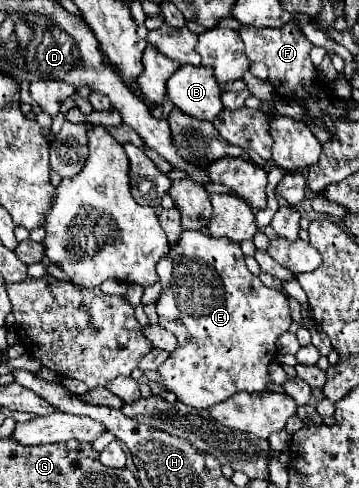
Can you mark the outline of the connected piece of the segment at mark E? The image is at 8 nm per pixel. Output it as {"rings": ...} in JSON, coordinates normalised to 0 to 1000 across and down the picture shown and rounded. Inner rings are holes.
{"rings":[[[510,471],[499,500],[482,500],[465,525],[443,533],[437,561],[454,586],[437,615],[443,664],[493,693],[487,721],[437,754],[448,791],[538,836],[588,836],[660,803],[744,803],[738,791],[755,783],[744,754],[772,730],[772,693],[805,676],[816,656],[805,643],[805,611],[777,594],[744,590],[721,566],[688,553],[671,504],[632,488]]]}

